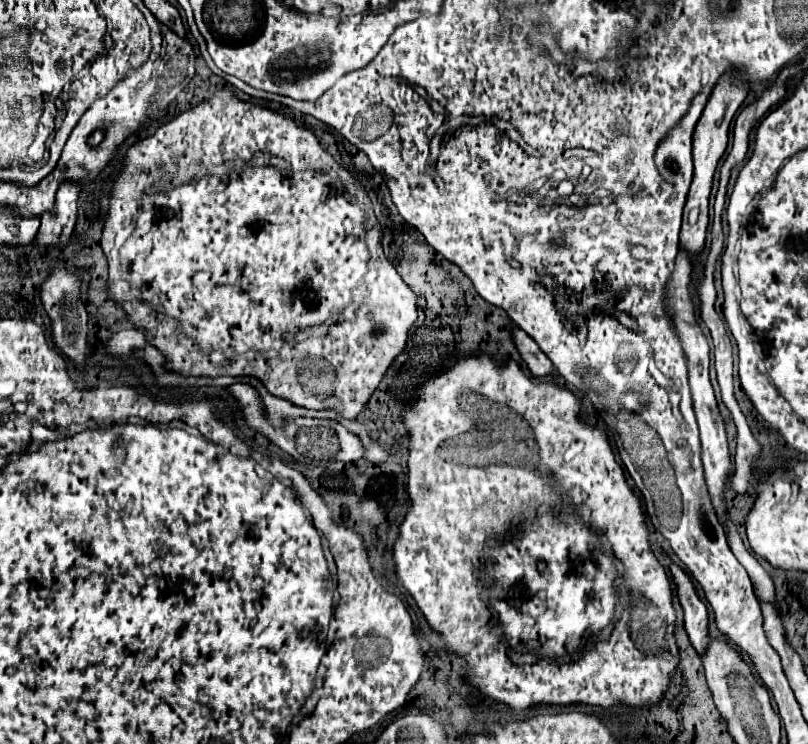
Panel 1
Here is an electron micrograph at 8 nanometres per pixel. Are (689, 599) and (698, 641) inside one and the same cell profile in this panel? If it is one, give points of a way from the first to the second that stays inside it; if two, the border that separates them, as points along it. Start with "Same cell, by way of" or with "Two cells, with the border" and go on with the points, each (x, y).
Same cell, by way of (690, 620)

